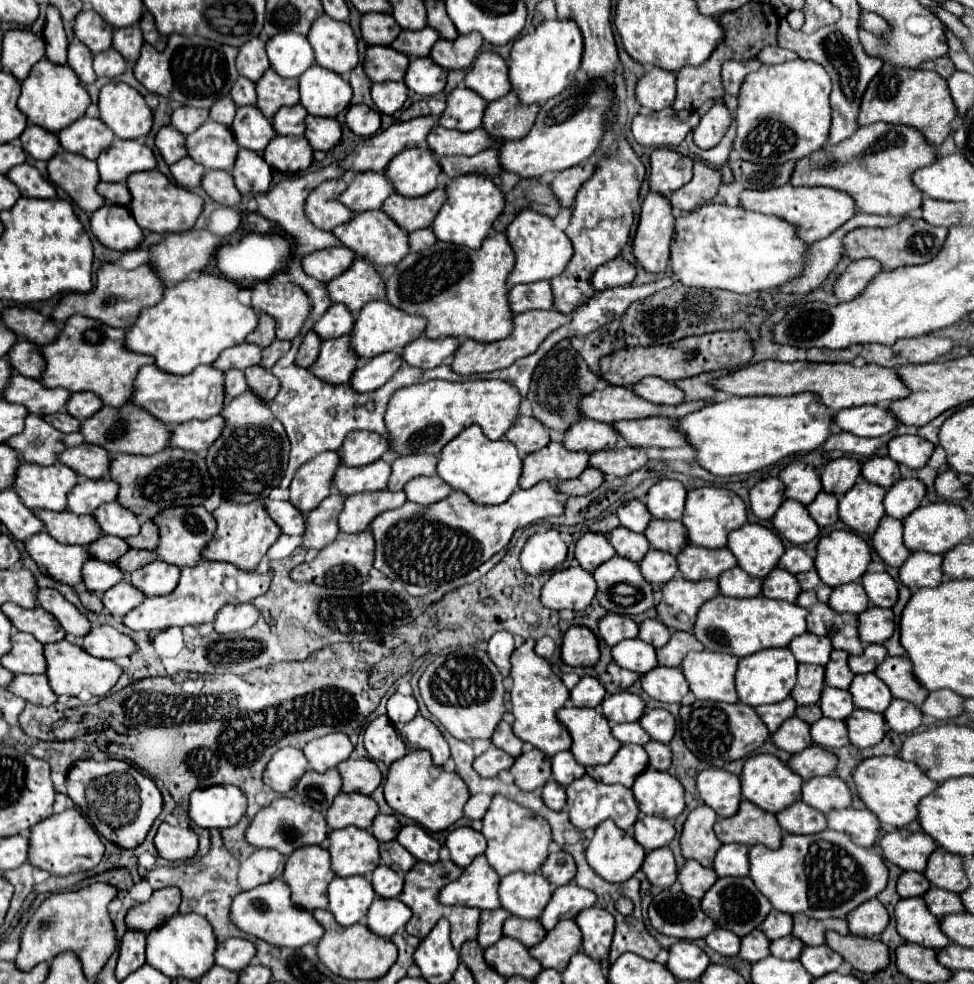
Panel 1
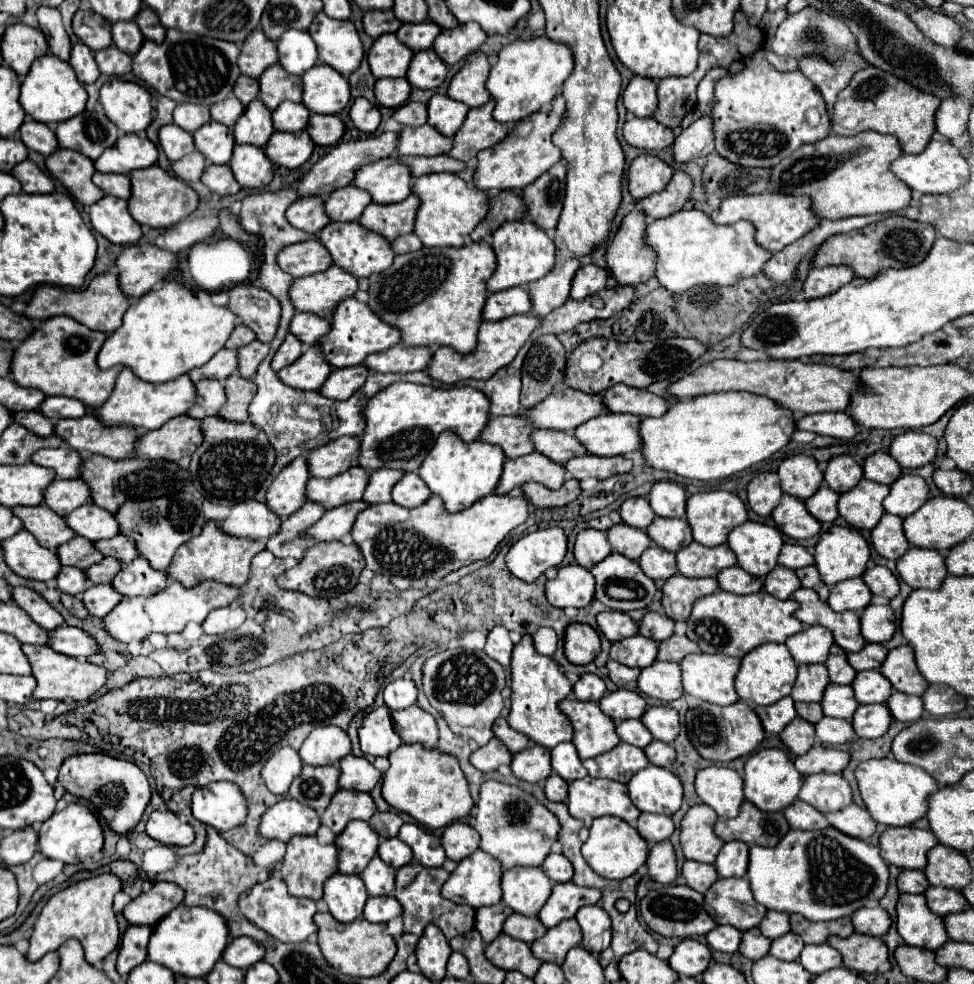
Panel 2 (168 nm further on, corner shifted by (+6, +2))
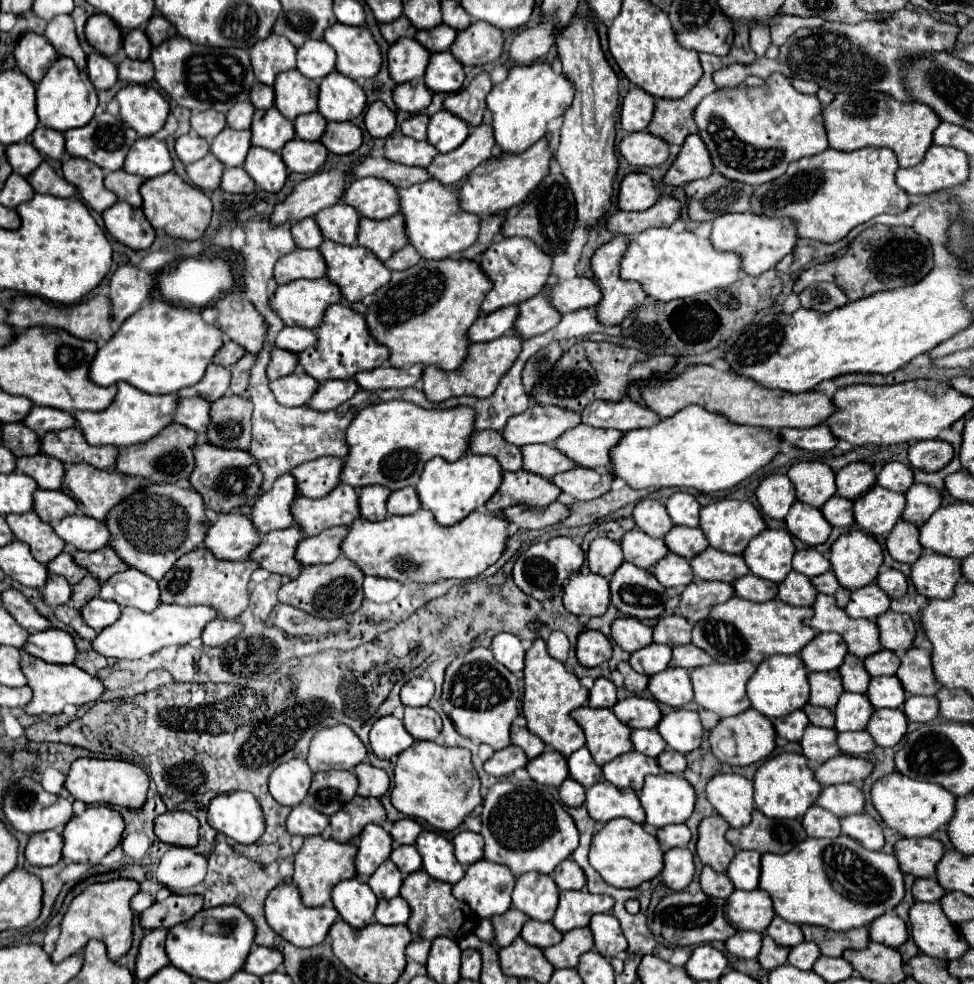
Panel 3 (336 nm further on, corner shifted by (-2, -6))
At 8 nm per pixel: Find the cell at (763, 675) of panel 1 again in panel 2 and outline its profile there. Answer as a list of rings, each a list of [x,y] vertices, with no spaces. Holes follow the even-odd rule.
[[[771,642],[771,644],[761,644],[741,660],[741,670],[737,672],[735,678],[735,690],[739,698],[745,702],[751,702],[755,706],[769,706],[791,694],[795,678],[797,678],[797,664],[789,654],[787,646]]]

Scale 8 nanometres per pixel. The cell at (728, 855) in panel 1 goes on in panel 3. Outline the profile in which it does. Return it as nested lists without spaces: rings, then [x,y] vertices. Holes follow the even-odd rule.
[[[739,850],[729,864],[727,876],[739,890],[755,890],[759,886],[759,860],[761,854],[755,850]]]

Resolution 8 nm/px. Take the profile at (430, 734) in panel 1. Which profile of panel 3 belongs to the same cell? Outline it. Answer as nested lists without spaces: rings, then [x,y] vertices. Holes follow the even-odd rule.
[[[423,706],[423,708],[405,708],[403,726],[419,742],[421,740],[431,740],[433,742],[441,734],[441,718],[429,706]]]

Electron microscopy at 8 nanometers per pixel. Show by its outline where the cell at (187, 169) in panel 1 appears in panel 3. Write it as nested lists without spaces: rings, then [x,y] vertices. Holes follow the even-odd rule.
[[[207,154],[199,162],[193,162],[187,166],[187,176],[201,190],[215,190],[215,188],[219,188],[223,170],[225,170],[223,164],[219,164],[219,160],[215,156]]]

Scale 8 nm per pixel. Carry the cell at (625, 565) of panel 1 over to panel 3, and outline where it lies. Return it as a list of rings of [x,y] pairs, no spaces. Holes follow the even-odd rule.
[[[623,562],[615,570],[615,574],[609,578],[609,586],[611,586],[611,604],[617,610],[621,610],[623,614],[627,614],[627,610],[651,610],[651,616],[635,616],[635,618],[657,618],[665,610],[665,602],[667,602],[665,588],[657,582],[657,578],[649,570],[639,570],[631,562]],[[635,586],[657,594],[659,596],[657,602],[651,606],[631,604],[631,600],[637,600],[631,594],[631,588],[635,588]],[[653,614],[657,614],[657,616],[653,616]]]

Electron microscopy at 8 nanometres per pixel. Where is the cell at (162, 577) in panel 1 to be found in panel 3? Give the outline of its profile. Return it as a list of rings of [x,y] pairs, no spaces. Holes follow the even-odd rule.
[[[135,568],[111,576],[111,580],[103,584],[99,596],[113,600],[119,606],[133,606],[145,612],[153,612],[161,604],[159,584],[151,576]]]

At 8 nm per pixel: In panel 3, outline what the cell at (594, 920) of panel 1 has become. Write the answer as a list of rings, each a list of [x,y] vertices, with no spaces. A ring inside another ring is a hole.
[[[611,912],[593,916],[589,928],[595,936],[595,950],[605,958],[616,957],[619,952],[627,948],[627,940],[621,934],[619,920]]]

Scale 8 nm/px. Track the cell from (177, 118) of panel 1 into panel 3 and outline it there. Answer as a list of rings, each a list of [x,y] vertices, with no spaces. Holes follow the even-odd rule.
[[[205,110],[205,112],[197,112],[191,116],[191,130],[205,138],[207,142],[213,140],[223,128],[225,128],[225,114],[221,112],[211,112],[211,110]]]

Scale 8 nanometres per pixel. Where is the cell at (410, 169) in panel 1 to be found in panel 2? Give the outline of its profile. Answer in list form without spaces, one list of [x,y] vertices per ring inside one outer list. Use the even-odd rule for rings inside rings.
[[[389,156],[359,170],[353,186],[369,192],[375,204],[393,204],[411,194],[411,174],[405,164]]]

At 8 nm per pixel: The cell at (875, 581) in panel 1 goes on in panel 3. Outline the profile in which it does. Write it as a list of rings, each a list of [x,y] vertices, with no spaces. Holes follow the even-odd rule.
[[[885,570],[883,574],[877,576],[877,584],[879,584],[879,588],[885,590],[885,594],[891,600],[903,598],[907,592],[907,580],[899,570]]]

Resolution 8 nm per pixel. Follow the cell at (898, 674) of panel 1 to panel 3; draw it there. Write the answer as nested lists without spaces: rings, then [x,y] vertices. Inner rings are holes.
[[[909,648],[905,652],[897,670],[897,678],[901,680],[907,694],[935,696],[939,690],[931,668],[931,654],[921,648]]]

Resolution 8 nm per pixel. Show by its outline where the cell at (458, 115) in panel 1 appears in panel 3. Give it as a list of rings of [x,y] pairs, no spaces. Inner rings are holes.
[[[439,110],[431,116],[429,128],[427,128],[427,140],[439,150],[439,152],[451,152],[469,134],[469,124],[451,114],[449,110]]]

